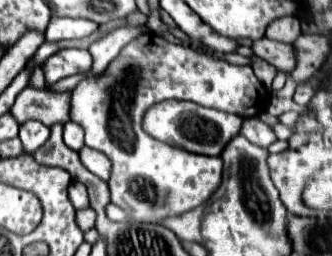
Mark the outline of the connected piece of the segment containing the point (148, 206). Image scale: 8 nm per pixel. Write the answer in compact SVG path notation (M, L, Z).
M143 33L127 43L101 75L89 75L73 89L71 121L83 127L85 145L105 153L113 163L109 179L111 203L143 223L159 223L207 203L223 177L221 157L169 147L141 129L145 111L165 99L187 99L247 119L265 111L269 93L265 89L263 99L263 83L249 65L231 65L191 47L169 43L153 33Z

